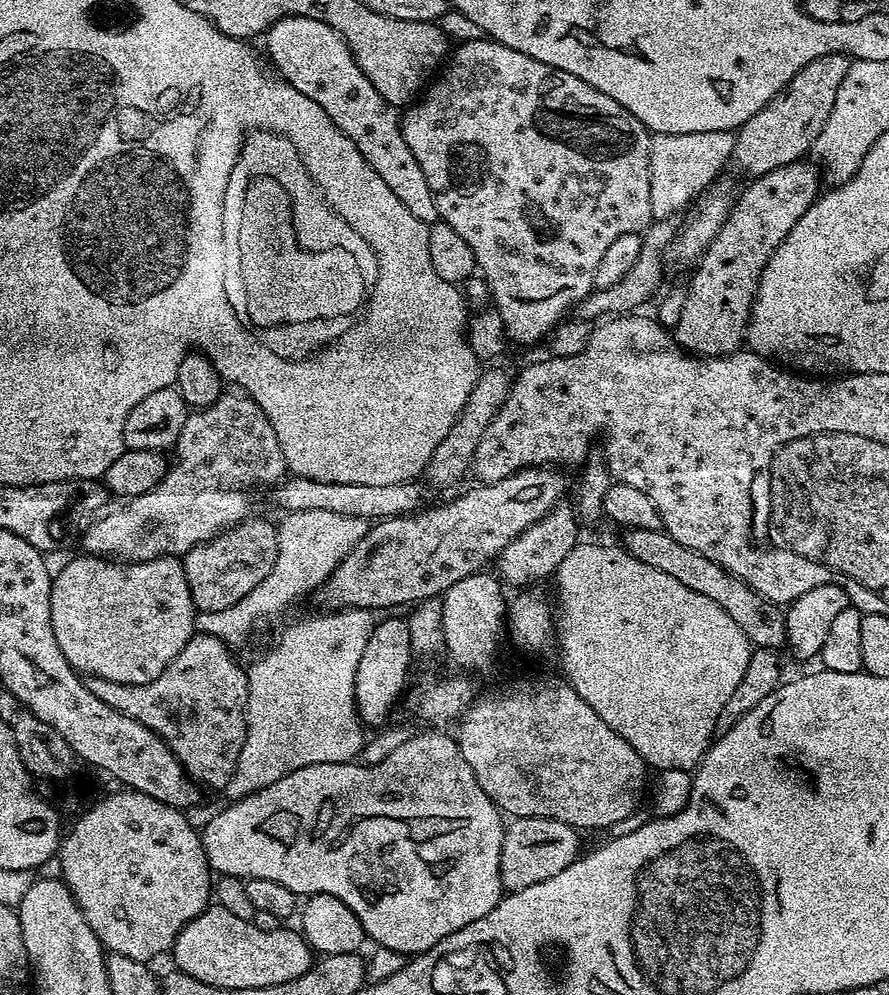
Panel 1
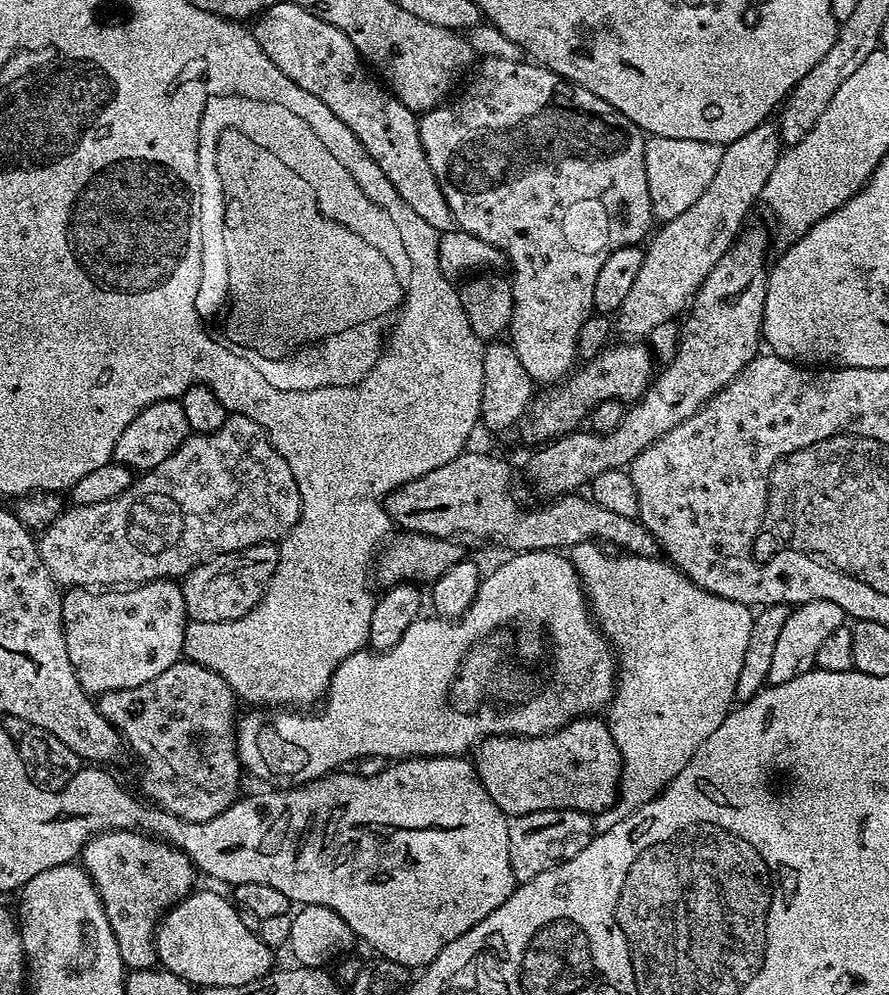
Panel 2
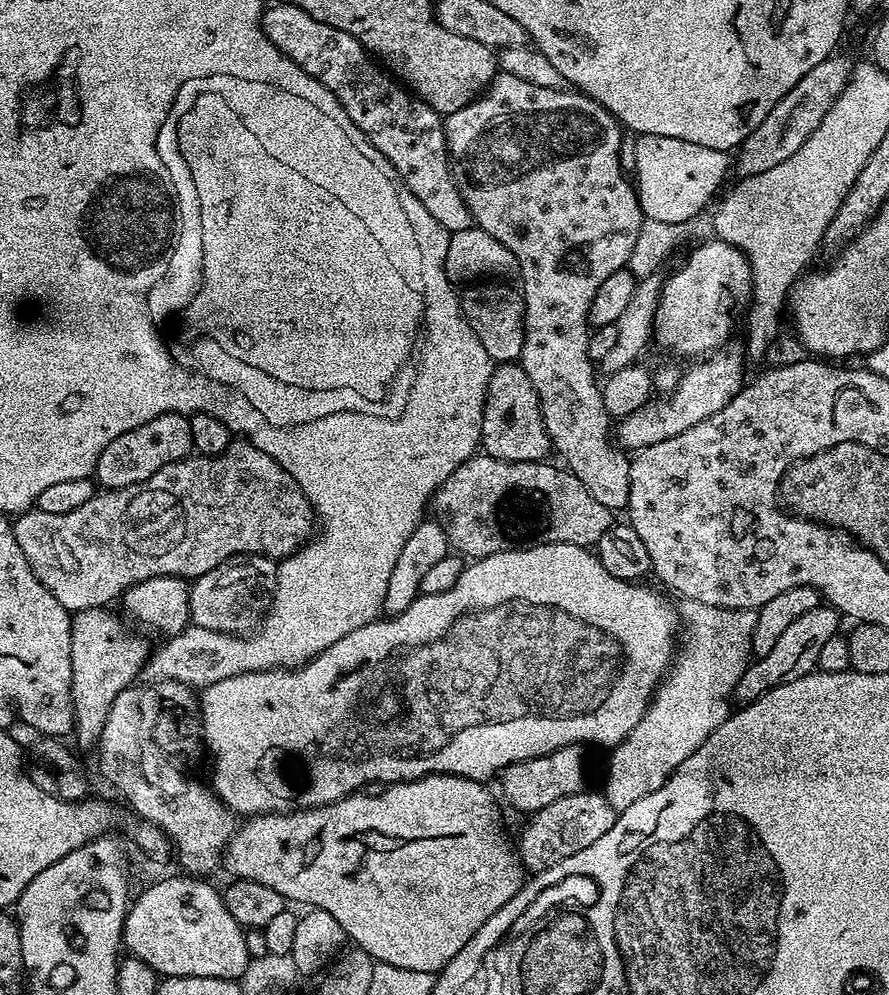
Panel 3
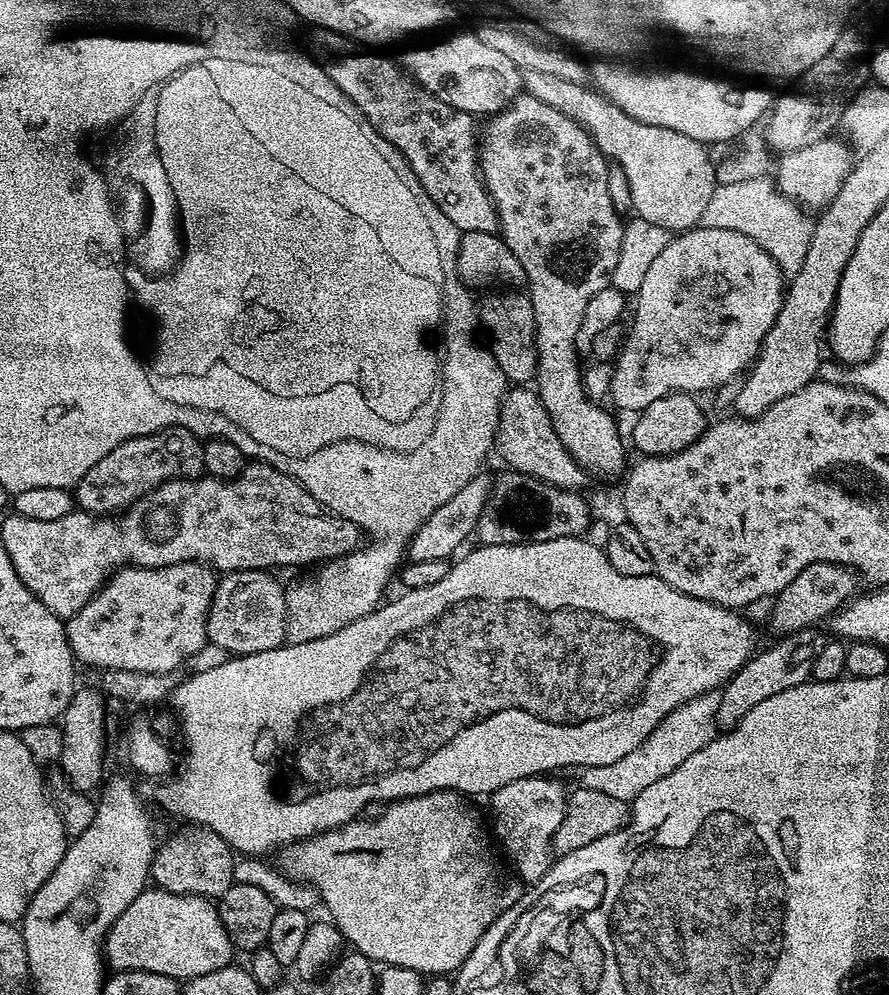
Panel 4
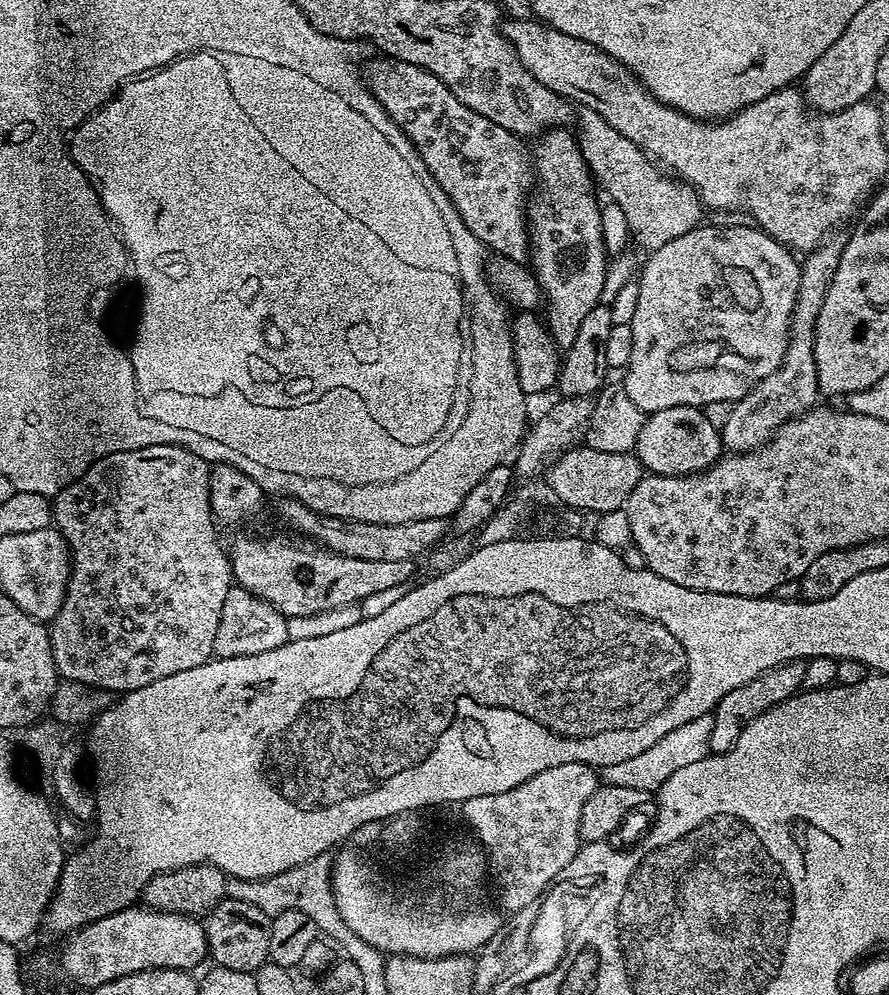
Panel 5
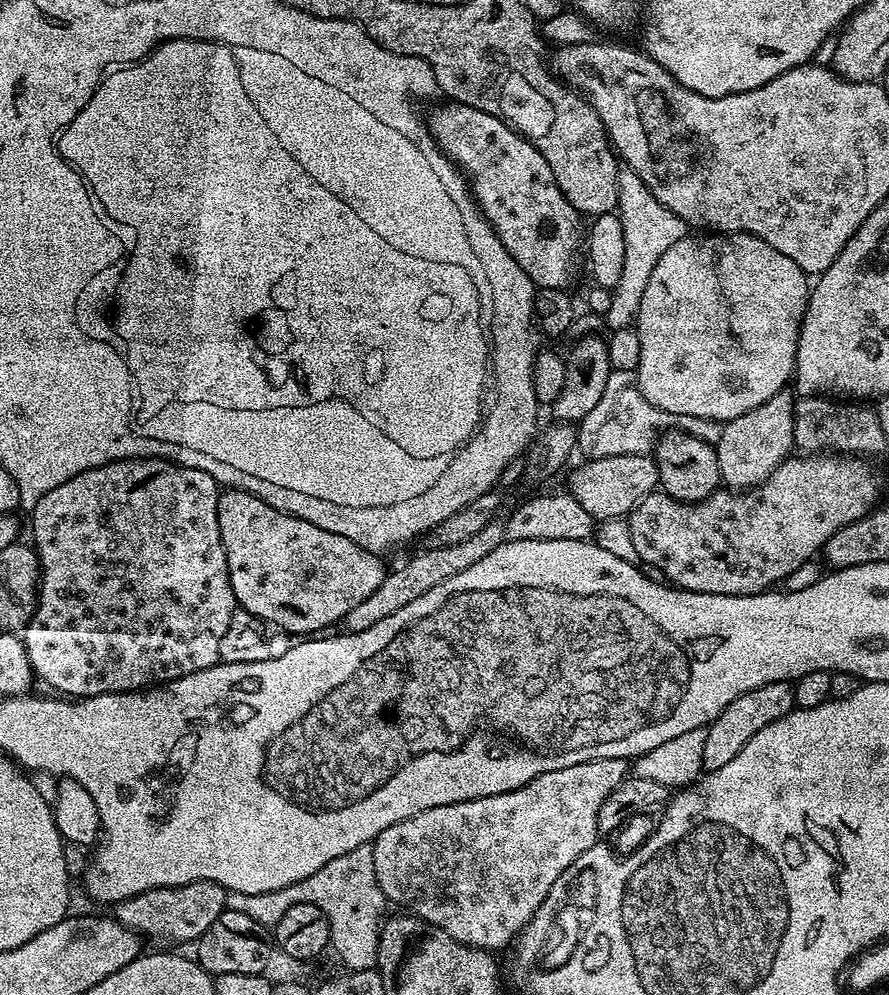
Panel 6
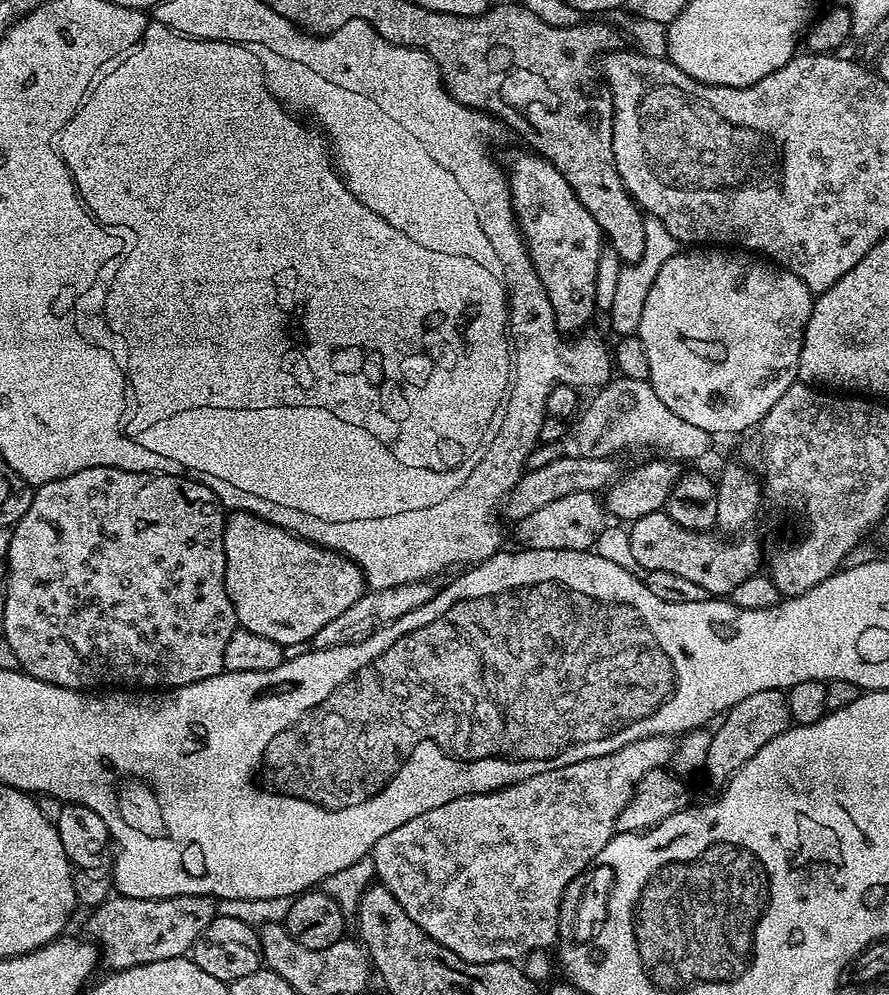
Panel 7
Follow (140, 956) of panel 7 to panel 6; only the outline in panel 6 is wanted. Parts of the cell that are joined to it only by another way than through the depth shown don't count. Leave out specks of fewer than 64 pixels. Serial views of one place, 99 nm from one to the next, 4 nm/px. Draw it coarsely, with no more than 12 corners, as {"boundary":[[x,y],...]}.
{"boundary":[[209,880],[146,890],[114,919],[141,937],[199,940],[226,910]]}

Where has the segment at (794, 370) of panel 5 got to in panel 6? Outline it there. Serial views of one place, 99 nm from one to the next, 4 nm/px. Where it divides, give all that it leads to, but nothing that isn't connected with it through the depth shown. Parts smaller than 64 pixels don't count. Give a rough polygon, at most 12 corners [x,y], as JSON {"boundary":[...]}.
{"boundary":[[785,390],[725,423],[725,489],[754,490],[794,448]]}

